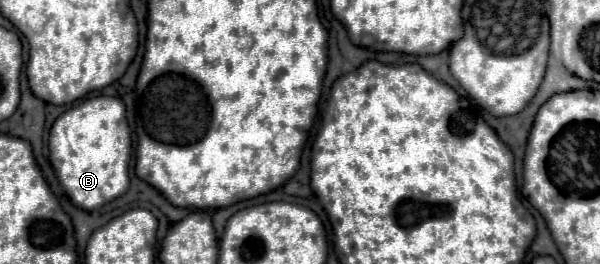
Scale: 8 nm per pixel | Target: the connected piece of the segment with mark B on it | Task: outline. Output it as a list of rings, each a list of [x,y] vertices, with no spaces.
[[[94,96],[66,110],[56,118],[50,130],[48,148],[58,182],[62,184],[74,206],[90,212],[128,190],[128,160],[132,140],[124,102],[120,98]]]

